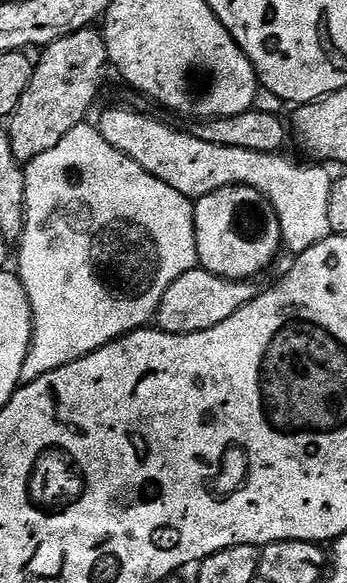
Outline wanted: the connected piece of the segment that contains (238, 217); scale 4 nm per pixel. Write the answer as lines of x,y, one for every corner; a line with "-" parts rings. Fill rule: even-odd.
227,186
221,190
210,192
206,196
195,199
196,207
196,261
205,270
216,275
217,278
231,278
234,282
243,282
245,280
255,279
255,274
260,274
276,258
276,253
282,250
282,239
280,236
280,221
276,215
276,210
267,202
257,190
249,186

